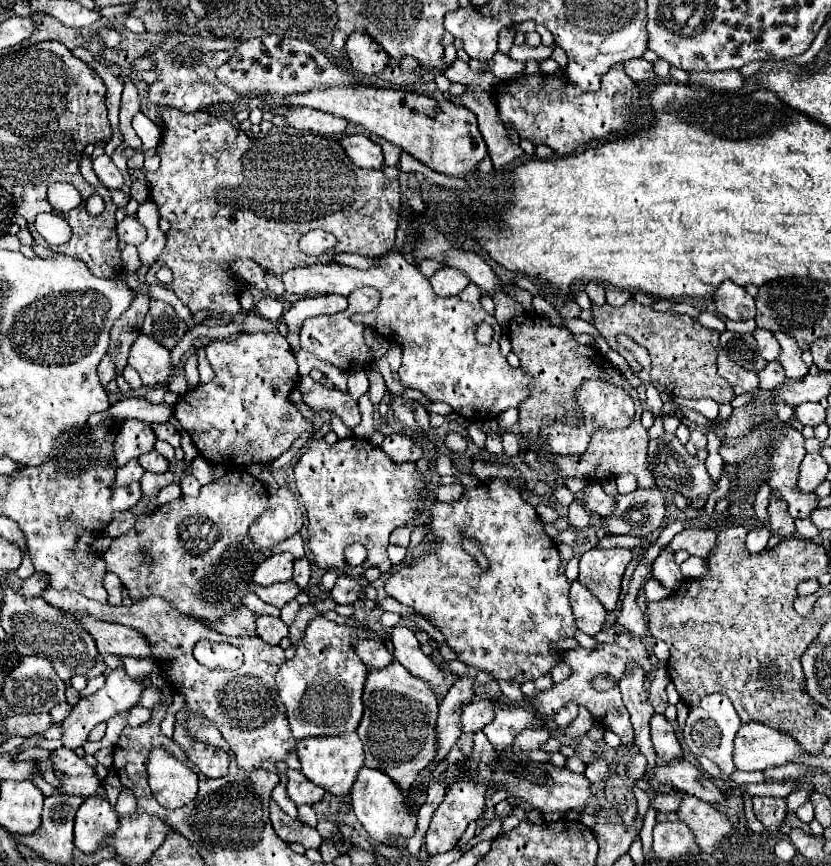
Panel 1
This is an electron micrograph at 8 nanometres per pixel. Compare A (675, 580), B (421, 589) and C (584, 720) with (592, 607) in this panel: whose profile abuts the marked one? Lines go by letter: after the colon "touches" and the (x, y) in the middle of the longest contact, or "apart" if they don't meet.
A: apart
B: touches (571, 607)
C: apart

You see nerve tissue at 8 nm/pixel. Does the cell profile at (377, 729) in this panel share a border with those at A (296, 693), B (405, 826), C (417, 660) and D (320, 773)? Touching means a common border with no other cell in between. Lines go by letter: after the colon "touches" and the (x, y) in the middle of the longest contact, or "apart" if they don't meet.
A: touches (362, 700)
B: touches (385, 774)
C: touches (412, 674)
D: touches (362, 746)

